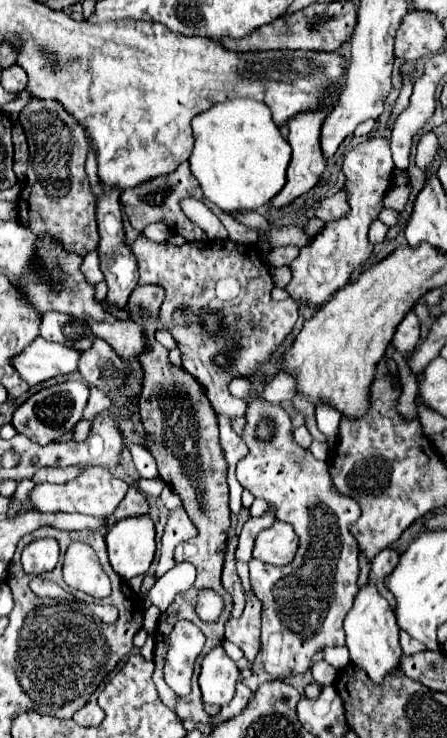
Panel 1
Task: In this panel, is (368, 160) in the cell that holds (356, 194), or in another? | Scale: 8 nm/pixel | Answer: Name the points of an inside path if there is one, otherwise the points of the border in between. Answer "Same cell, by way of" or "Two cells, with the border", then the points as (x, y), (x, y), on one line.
Same cell, by way of (368, 177)

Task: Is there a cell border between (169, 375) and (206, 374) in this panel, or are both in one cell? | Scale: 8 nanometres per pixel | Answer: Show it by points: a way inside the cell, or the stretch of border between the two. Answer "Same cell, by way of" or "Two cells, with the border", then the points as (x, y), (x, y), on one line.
Two cells, with the border (182, 367), (189, 374), (192, 374), (199, 381), (199, 384), (205, 388), (205, 392), (218, 418), (220, 443), (224, 452)

